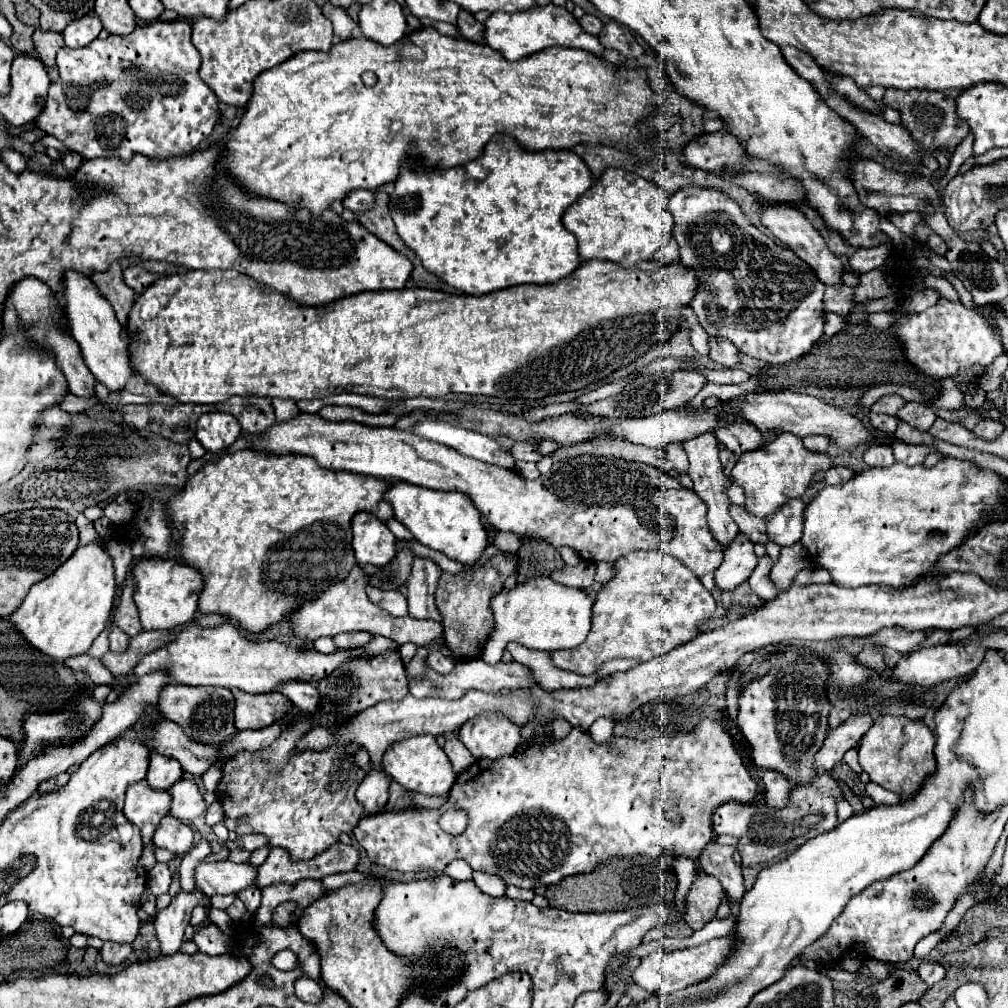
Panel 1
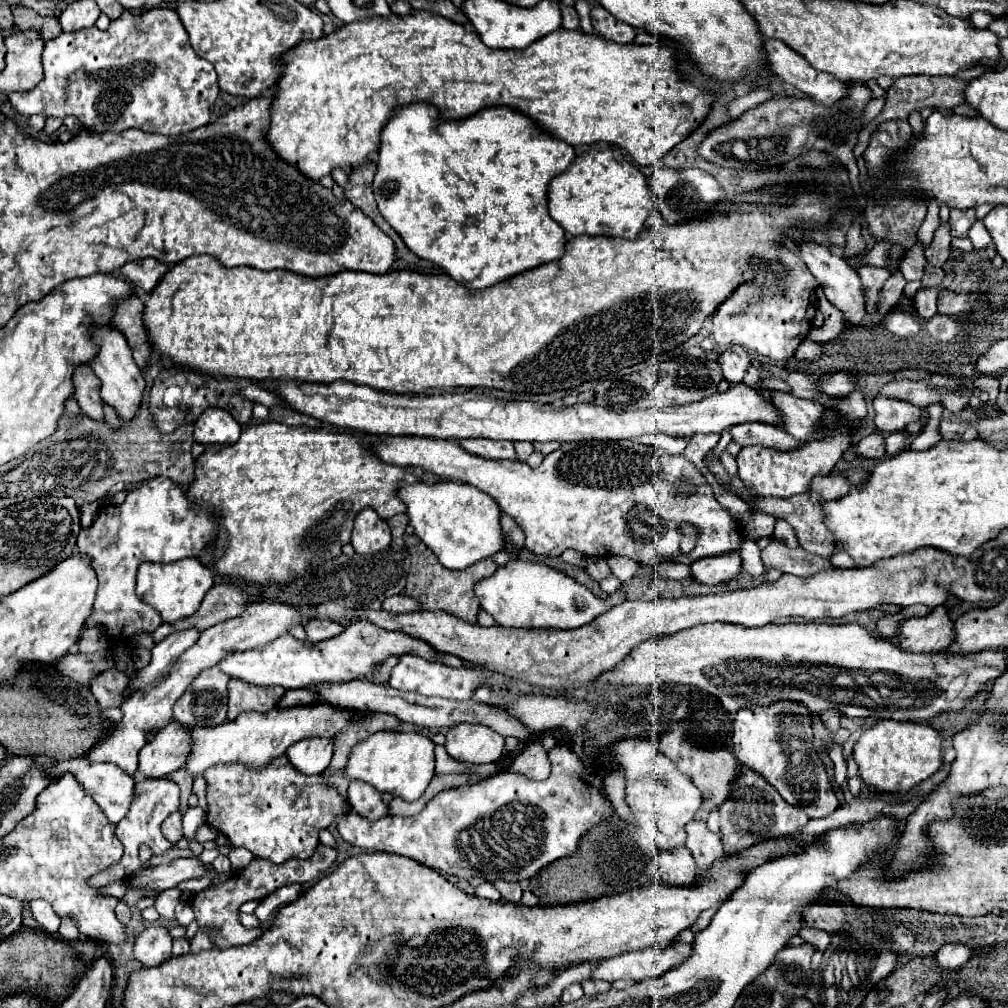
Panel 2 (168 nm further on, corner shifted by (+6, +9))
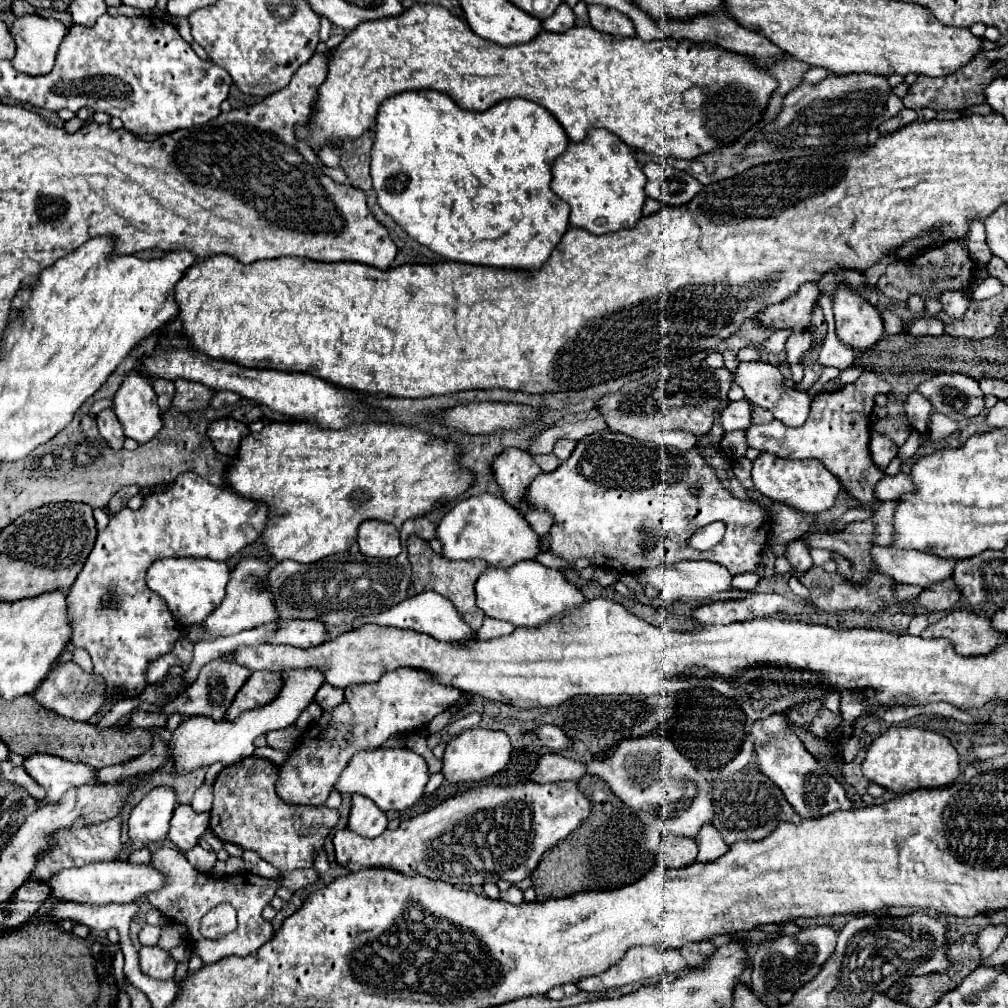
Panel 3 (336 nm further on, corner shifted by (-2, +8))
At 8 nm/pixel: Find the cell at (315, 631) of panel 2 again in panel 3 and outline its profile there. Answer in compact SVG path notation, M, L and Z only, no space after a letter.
M290 620L276 624L276 636L268 644L292 644L298 648L312 648L328 640L326 626L320 620Z

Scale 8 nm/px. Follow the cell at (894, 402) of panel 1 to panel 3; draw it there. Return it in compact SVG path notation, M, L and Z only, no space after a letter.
M938 374L918 386L918 392L930 400L934 410L960 422L984 414L984 392L978 380L966 374Z

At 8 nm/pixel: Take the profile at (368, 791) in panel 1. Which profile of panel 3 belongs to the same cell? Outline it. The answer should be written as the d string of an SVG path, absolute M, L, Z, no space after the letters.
M352 796L348 830L364 838L376 838L386 830L386 824L388 824L386 814L380 808L376 808L372 800L366 800L366 796Z

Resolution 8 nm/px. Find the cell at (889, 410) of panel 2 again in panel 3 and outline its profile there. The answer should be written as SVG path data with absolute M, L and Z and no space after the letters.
M914 392L914 394L908 396L908 400L906 400L906 416L912 422L912 426L916 428L916 432L920 432L920 434L928 432L930 412L932 412L932 406L920 392Z

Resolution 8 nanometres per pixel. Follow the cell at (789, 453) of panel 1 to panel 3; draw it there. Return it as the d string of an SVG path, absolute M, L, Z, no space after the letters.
M762 452L754 460L752 468L752 480L756 490L760 490L766 498L782 502L794 510L808 512L808 514L818 514L828 508L832 508L836 494L840 490L838 478L820 464L820 460L790 460L790 458L780 458L770 452Z

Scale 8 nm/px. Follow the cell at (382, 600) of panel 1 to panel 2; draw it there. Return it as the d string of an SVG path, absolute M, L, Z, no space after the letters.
M392 595L384 599L384 609L390 613L408 613L408 611L418 611L420 605L416 603L416 599L410 599L404 595Z

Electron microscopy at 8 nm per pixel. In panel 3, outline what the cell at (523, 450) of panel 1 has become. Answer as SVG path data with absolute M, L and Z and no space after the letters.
M558 440L554 444L554 454L564 462L572 454L572 448L576 448L576 442L574 440Z

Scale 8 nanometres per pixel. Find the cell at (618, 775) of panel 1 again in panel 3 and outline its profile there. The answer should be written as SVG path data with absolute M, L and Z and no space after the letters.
M552 782L552 784L512 784L512 786L478 786L474 790L468 790L464 794L458 794L454 798L448 798L444 800L442 804L438 804L436 808L432 808L430 812L426 814L420 814L416 818L410 818L410 820L404 820L396 830L384 830L378 838L370 840L370 838L362 838L362 836L356 836L354 832L350 832L348 828L344 830L338 830L334 834L334 848L336 848L336 862L342 864L342 866L348 866L350 872L360 872L364 868L388 868L388 870L398 870L402 874L420 874L420 876L426 876L430 880L444 880L448 884L464 884L464 886L472 886L472 884L486 884L488 880L492 880L492 874L496 878L502 878L502 880L508 880L508 882L518 882L518 880L524 880L526 876L530 876L530 872L538 866L542 854L552 848L556 842L564 840L570 832L574 832L582 820L588 818L588 812L590 812L590 802L588 798L578 790L576 782Z

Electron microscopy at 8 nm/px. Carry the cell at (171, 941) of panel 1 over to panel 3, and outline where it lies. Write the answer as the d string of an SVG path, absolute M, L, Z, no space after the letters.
M142 946L140 948L140 970L142 974L156 978L156 980L172 980L176 962L170 958L168 952L160 950L158 946Z

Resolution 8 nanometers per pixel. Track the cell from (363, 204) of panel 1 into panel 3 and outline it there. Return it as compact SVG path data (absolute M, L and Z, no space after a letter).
M324 144L320 150L316 150L316 154L326 166L330 166L330 168L338 168L340 166L340 156L336 154L336 148L332 148L330 144Z

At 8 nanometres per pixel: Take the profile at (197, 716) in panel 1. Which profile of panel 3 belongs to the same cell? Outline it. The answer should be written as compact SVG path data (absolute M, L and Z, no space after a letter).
M212 660L200 670L198 680L188 688L188 692L182 692L172 704L166 706L166 714L170 716L174 712L180 712L186 716L206 716L212 720L222 720L232 698L246 684L248 676L250 676L248 668L244 668L236 662L234 664L220 664L220 660Z

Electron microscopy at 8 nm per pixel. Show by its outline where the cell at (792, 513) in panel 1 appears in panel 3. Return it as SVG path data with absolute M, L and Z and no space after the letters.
M796 540L796 542L788 544L788 562L792 564L792 568L798 574L804 574L804 572L808 572L808 568L814 566L812 558L808 554L808 546L804 546L802 540Z

